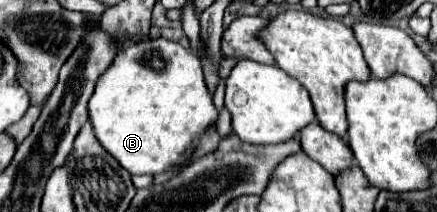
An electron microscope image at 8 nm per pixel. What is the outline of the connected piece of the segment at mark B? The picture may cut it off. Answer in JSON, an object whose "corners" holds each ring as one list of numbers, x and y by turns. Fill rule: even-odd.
{"corners":[[144,37,132,45,126,45,108,69,100,75,96,89,88,103,88,115,96,139,100,145,130,173,130,175,158,175,184,163,200,135,216,121,218,113,212,103,212,95,204,85,200,61,192,51,186,51,180,43,164,37]]}

